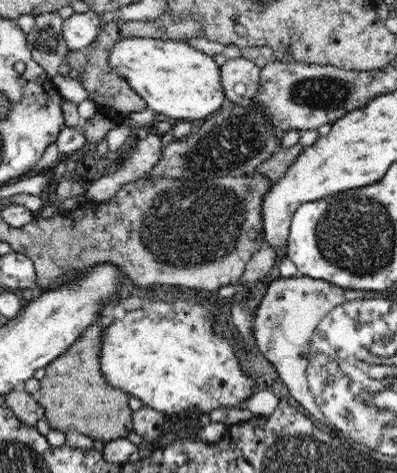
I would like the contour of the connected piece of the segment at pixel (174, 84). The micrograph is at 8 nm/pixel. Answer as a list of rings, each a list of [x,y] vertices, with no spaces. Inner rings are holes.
[[[126,37],[112,45],[107,63],[157,114],[189,121],[204,118],[226,104],[219,67],[212,57],[182,41]]]

